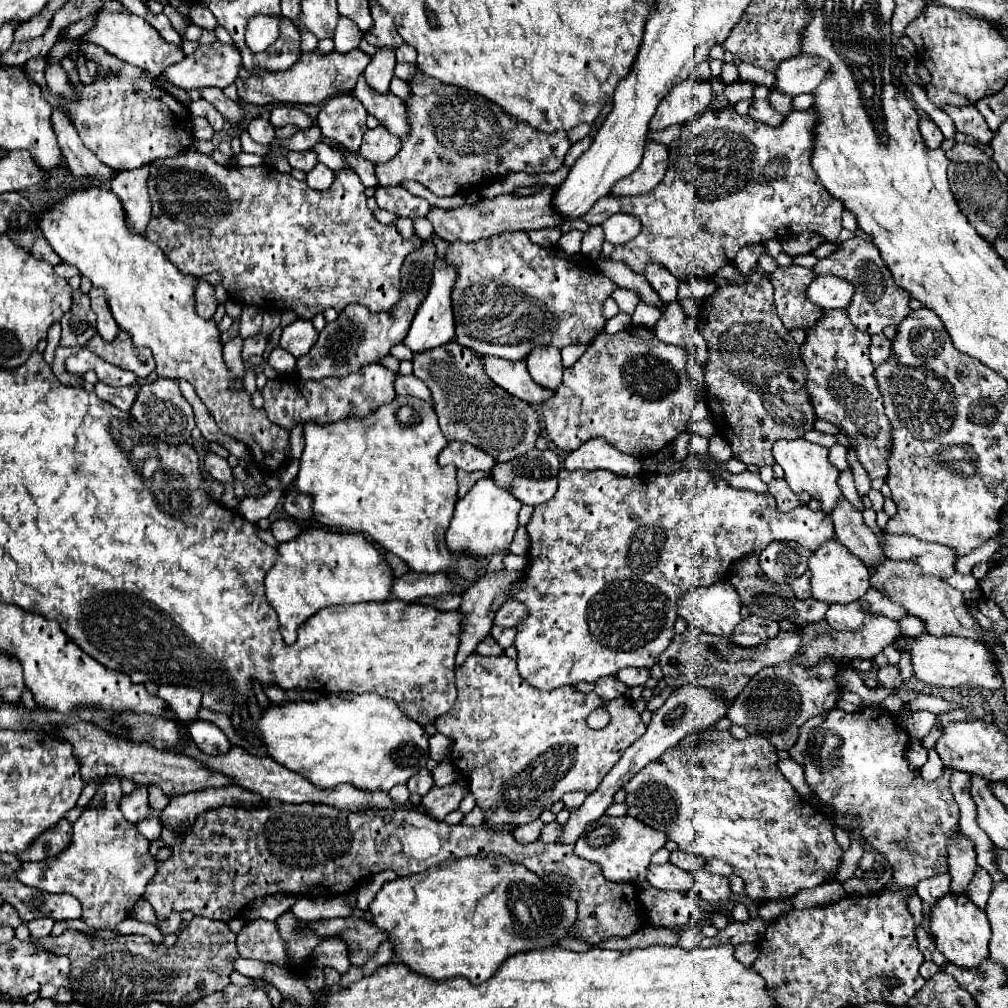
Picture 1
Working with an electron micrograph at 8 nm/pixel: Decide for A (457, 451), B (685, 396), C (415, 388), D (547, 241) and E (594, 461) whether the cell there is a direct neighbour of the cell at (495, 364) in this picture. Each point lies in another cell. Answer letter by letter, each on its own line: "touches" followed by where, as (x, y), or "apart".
A: apart
B: touches (547, 398)
C: apart
D: apart
E: apart

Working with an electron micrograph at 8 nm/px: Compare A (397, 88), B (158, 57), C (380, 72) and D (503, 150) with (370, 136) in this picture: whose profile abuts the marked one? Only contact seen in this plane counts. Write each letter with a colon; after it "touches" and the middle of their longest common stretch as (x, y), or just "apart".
A: apart
B: apart
C: apart
D: touches (393, 157)

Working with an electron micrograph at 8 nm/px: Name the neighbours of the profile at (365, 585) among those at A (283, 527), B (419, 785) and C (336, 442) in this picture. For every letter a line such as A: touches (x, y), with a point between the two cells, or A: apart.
A: touches (292, 538)
B: apart
C: touches (354, 531)

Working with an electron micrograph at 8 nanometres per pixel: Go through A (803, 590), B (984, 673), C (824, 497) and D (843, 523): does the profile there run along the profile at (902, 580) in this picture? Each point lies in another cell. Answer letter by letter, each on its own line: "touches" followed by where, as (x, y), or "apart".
A: apart
B: touches (953, 635)
C: apart
D: touches (877, 561)

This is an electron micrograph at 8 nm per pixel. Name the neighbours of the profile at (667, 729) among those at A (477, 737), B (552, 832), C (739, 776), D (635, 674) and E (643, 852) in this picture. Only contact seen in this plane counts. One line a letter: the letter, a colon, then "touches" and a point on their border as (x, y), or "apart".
A: touches (618, 760)
B: touches (561, 833)
C: touches (647, 764)
D: apart
E: touches (587, 825)

